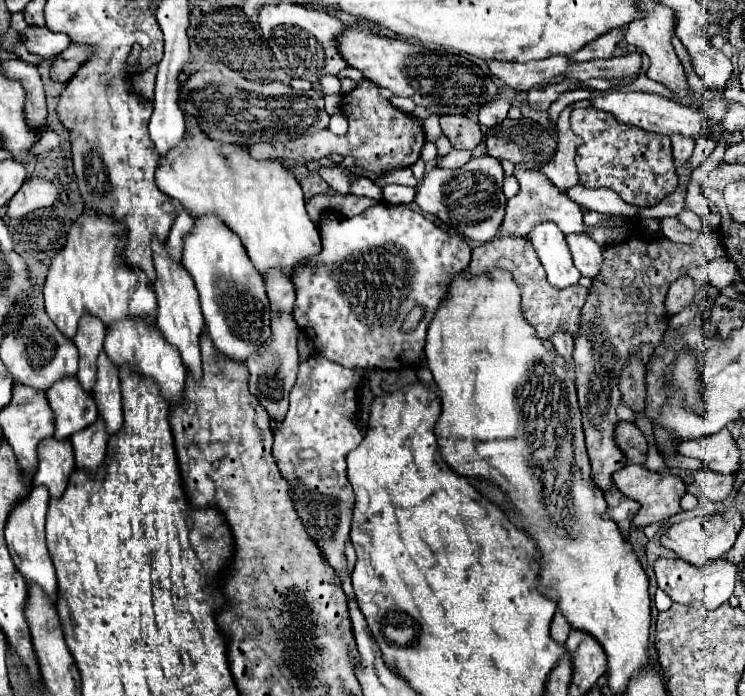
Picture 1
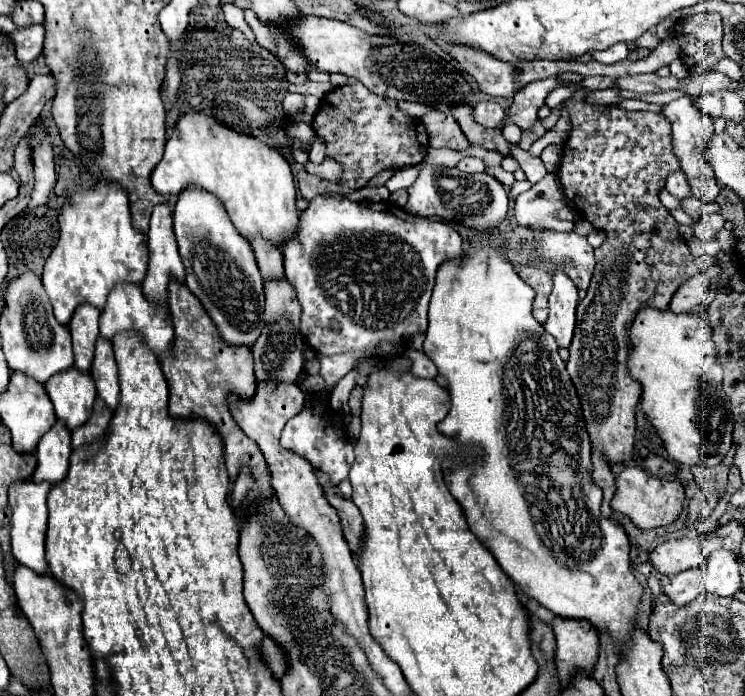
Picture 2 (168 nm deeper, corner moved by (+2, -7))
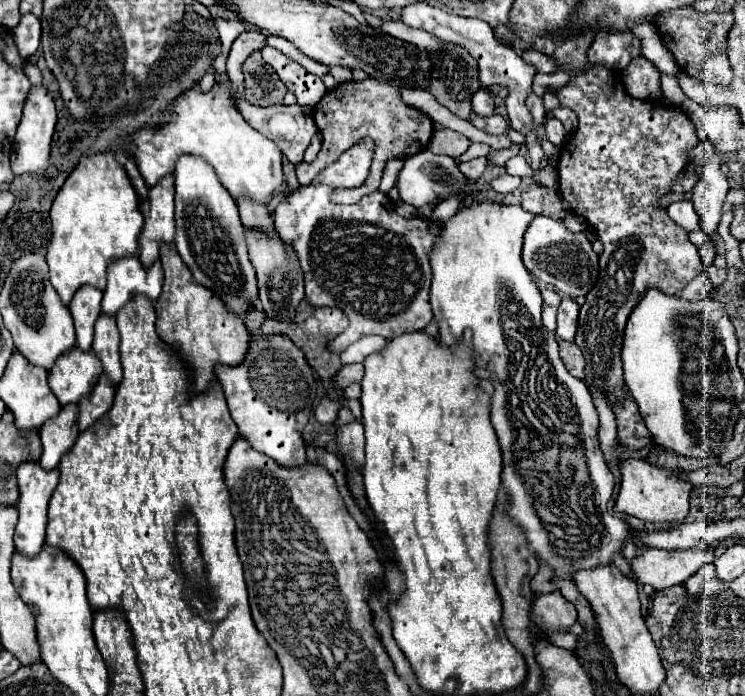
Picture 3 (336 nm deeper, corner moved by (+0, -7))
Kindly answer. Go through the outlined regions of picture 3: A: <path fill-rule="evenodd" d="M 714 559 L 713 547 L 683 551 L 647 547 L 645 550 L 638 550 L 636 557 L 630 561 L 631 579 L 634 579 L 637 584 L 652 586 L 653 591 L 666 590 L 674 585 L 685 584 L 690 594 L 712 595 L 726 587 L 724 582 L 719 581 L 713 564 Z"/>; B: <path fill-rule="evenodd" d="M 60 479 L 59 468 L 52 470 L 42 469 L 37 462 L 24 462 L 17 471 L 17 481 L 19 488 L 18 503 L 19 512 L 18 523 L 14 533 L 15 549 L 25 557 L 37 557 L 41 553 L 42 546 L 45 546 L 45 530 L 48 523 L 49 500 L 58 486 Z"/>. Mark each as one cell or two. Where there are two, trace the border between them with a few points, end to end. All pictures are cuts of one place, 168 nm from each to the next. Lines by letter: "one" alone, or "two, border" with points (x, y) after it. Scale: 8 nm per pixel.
A: two, border (712, 563), (708, 562), (702, 565), (685, 583)
B: one

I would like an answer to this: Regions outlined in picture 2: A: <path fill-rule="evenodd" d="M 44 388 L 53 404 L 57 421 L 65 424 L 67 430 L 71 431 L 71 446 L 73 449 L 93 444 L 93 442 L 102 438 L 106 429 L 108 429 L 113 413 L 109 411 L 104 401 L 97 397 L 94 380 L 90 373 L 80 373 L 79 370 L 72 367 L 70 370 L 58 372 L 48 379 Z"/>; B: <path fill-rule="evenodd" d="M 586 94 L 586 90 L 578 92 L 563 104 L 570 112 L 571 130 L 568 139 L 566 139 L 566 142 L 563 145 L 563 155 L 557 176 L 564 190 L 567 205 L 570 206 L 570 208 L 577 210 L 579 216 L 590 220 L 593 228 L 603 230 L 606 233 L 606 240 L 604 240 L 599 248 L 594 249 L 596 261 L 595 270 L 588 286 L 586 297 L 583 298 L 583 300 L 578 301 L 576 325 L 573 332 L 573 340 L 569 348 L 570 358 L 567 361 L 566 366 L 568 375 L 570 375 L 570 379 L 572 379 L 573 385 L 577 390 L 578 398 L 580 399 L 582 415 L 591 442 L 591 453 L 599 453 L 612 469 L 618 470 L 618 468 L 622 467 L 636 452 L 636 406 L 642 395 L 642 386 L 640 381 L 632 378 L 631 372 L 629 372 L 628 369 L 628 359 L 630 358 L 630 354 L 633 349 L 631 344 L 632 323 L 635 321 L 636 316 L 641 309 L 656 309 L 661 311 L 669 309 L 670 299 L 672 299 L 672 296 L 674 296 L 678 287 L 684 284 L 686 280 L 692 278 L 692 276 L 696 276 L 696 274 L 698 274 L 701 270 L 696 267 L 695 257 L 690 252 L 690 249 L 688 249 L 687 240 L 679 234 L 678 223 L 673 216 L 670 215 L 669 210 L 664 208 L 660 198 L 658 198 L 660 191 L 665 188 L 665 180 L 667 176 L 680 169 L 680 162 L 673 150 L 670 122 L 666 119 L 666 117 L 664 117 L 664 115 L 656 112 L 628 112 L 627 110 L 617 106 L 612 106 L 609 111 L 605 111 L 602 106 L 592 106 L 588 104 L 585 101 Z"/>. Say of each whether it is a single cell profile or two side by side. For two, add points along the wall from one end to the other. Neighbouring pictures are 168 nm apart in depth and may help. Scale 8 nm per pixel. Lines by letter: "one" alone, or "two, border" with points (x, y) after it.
A: two, border (96, 396), (92, 404), (90, 416), (82, 425), (71, 431)
B: one

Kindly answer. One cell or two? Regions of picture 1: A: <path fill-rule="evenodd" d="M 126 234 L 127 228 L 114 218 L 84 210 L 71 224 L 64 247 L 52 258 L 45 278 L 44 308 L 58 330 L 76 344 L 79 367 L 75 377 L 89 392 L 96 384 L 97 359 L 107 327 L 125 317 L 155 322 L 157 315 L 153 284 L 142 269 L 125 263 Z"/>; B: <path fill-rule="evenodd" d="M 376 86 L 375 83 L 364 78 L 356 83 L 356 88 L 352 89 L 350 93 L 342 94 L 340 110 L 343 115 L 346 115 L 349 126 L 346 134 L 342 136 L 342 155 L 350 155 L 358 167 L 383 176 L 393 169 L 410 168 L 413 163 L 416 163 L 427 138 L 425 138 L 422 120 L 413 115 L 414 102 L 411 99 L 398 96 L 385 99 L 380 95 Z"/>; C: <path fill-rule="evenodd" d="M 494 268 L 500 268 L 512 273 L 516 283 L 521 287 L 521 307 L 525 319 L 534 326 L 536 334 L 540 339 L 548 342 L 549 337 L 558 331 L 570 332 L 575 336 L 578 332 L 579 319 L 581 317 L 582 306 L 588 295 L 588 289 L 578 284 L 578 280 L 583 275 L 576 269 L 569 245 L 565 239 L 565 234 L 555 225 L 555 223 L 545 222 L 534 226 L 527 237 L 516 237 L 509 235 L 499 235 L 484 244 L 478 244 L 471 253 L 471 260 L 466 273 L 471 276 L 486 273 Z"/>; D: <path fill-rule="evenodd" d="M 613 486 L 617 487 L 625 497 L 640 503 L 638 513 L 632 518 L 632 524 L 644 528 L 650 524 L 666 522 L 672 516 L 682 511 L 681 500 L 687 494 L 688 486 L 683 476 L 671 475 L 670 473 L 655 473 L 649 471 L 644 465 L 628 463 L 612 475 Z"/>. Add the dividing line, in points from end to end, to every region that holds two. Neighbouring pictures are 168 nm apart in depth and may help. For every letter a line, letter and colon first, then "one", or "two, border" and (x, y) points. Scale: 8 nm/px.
A: two, border (106, 328), (96, 316), (87, 313), (79, 320), (72, 339)
B: two, border (389, 99), (394, 106), (412, 115)
C: two, border (527, 235), (545, 270), (547, 282), (551, 286), (562, 289), (577, 284)
D: one

